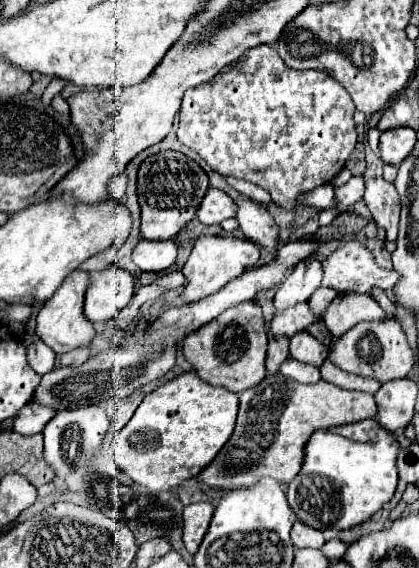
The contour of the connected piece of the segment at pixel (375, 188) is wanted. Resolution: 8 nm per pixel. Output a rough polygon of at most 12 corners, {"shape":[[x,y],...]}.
{"shape":[[382,176],[366,182],[374,224],[396,240],[400,198]]}

